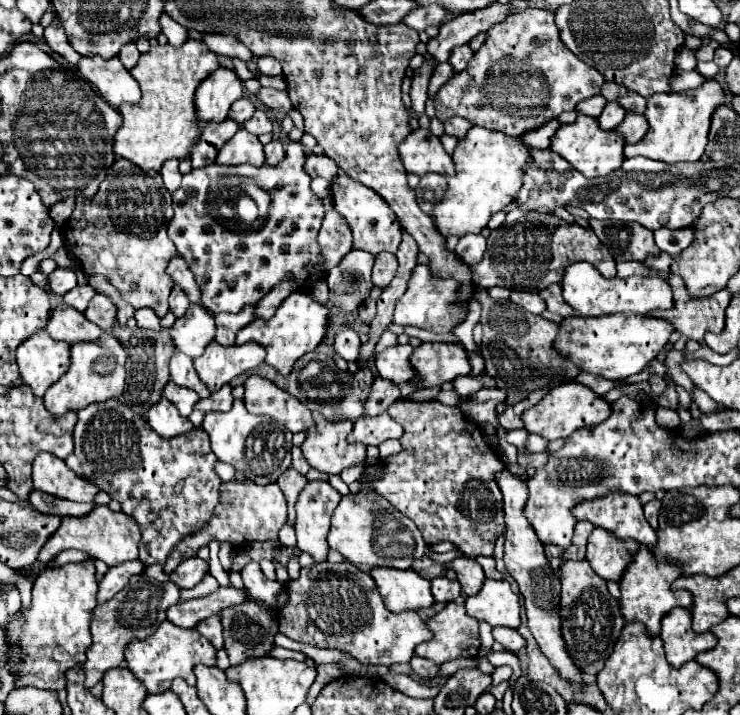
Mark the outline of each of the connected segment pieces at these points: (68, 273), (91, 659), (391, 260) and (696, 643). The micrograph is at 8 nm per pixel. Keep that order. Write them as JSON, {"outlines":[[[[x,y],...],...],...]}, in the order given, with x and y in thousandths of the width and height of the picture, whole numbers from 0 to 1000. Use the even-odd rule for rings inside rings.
{"outlines":[[[[77,373],[69,385],[66,385],[66,401],[72,410],[77,413],[88,413],[91,407],[96,407],[104,399],[104,387],[99,382],[99,376],[85,376]]],[[[158,863],[155,871],[123,871],[126,902],[118,908],[118,924],[112,930],[115,938],[115,961],[123,964],[131,952],[136,952],[139,941],[150,933],[161,933],[166,924],[166,910],[180,894],[196,894],[209,883],[212,871],[201,877],[174,877],[166,874]]],[[[523,351],[512,354],[507,359],[507,373],[504,373],[504,399],[512,404],[520,404],[534,387],[534,382],[536,382],[534,354],[523,354]]],[[[907,852],[893,869],[893,894],[899,899],[901,924],[909,933],[939,922],[942,913],[958,910],[969,902],[969,891],[961,883],[936,885],[934,880],[934,855],[931,852]]]]}

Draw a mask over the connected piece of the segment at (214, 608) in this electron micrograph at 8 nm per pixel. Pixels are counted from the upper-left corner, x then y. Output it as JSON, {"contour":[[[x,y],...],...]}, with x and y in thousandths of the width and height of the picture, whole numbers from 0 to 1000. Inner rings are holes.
{"contour":[[[315,818],[309,821],[296,821],[291,829],[272,835],[272,838],[258,838],[253,843],[239,843],[226,855],[226,866],[250,880],[264,880],[264,874],[291,857],[299,857],[301,852],[312,846],[326,846],[336,841],[331,824],[318,824]]]}

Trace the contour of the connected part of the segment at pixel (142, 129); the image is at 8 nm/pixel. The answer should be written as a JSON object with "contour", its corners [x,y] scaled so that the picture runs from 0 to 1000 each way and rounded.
{"contour":[[[255,55],[245,66],[207,63],[204,71],[193,74],[182,97],[177,97],[177,105],[188,116],[193,136],[182,147],[161,147],[158,152],[166,164],[166,172],[155,186],[155,217],[182,228],[193,239],[215,239],[226,222],[253,222],[264,194],[269,192],[261,147],[264,124],[291,97],[296,97],[293,77],[285,74],[274,57],[264,55]]]}

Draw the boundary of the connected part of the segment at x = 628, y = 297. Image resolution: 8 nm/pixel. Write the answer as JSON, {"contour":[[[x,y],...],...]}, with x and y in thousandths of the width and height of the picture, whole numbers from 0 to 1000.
{"contour":[[[774,368],[766,373],[761,387],[761,415],[764,421],[788,443],[796,441],[820,441],[820,438],[836,438],[836,435],[855,435],[855,438],[877,438],[882,432],[907,432],[909,429],[909,413],[907,401],[899,390],[877,385],[877,387],[831,387],[818,390],[799,368]]]}

